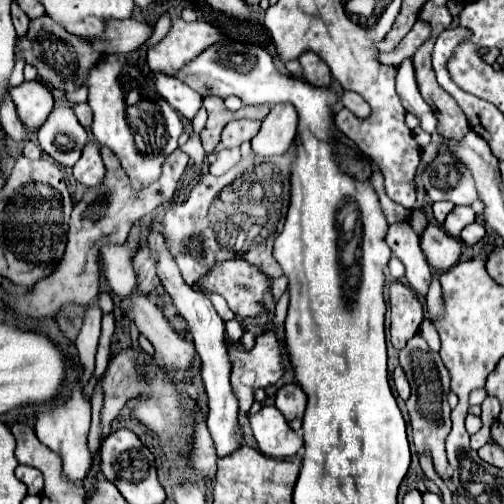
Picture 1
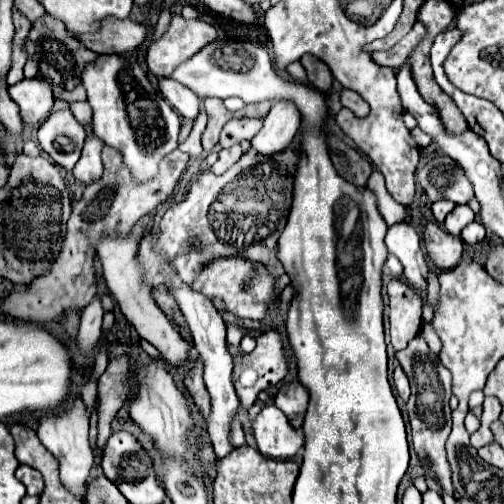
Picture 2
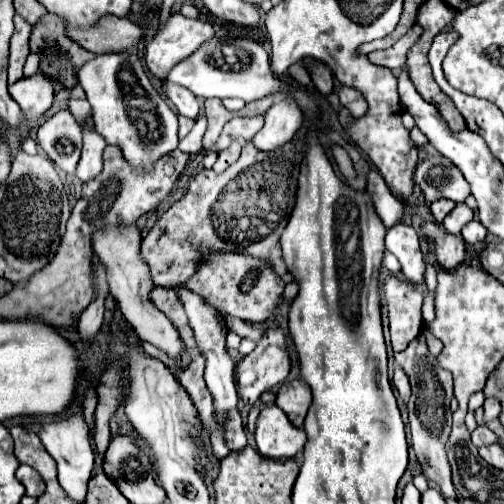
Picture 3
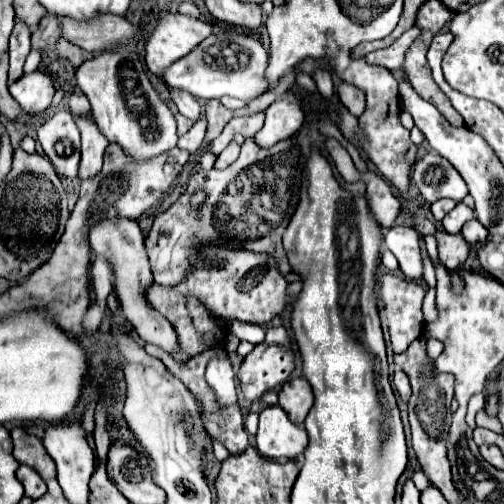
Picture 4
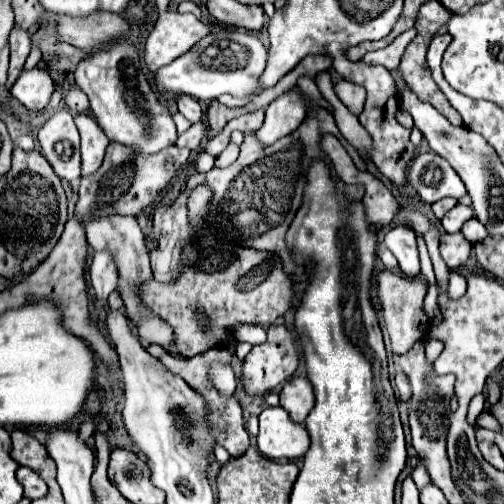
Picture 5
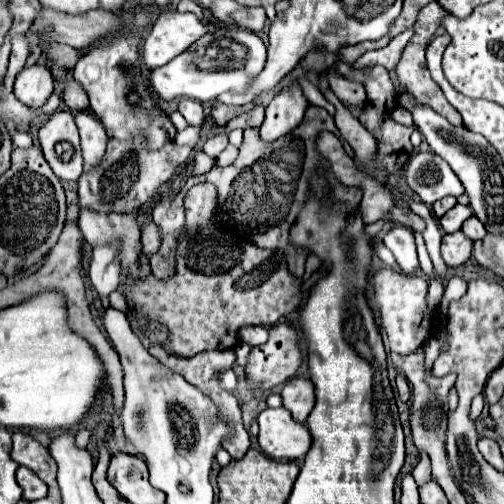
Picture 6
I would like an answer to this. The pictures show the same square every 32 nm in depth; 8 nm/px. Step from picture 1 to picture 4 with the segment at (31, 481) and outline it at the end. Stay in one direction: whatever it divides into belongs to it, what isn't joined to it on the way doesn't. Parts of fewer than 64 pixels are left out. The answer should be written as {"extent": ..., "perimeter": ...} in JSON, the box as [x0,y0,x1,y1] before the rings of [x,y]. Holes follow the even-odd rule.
{"extent":[16,466,46,498],"perimeter":[[[20,466],[18,470],[16,470],[16,476],[18,476],[18,480],[22,482],[22,486],[24,486],[24,490],[26,490],[26,496],[30,496],[30,498],[40,498],[44,492],[46,492],[46,484],[44,484],[44,480],[40,478],[40,474],[34,470],[34,468],[30,468],[30,466]]]}

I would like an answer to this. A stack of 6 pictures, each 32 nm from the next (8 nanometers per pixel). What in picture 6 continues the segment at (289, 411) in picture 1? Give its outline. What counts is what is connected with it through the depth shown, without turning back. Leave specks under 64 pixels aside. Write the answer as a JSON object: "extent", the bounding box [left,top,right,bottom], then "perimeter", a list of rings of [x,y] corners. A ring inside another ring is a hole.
{"extent":[282,378,314,422],"perimeter":[[[292,378],[282,388],[282,406],[292,414],[294,420],[306,422],[314,408],[314,384],[308,378]]]}

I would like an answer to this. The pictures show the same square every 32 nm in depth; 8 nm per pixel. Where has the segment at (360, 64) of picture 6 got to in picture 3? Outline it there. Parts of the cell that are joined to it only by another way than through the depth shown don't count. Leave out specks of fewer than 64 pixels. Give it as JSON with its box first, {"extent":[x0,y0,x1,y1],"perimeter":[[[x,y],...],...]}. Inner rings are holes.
{"extent":[368,24,422,68],"perimeter":[[[420,24],[412,26],[412,30],[408,30],[392,48],[388,50],[378,50],[378,52],[372,52],[368,54],[372,64],[378,64],[378,66],[386,66],[386,68],[402,68],[406,64],[406,56],[408,56],[408,50],[412,48],[412,44],[416,44],[416,40],[422,36],[422,28]]]}

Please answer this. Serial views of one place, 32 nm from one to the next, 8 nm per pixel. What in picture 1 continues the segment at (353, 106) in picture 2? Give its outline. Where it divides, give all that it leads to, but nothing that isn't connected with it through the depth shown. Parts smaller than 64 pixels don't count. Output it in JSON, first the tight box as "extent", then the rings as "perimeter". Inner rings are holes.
{"extent":[342,92,370,118],"perimeter":[[[344,92],[342,104],[358,118],[368,118],[370,116],[370,104],[356,92]]]}

